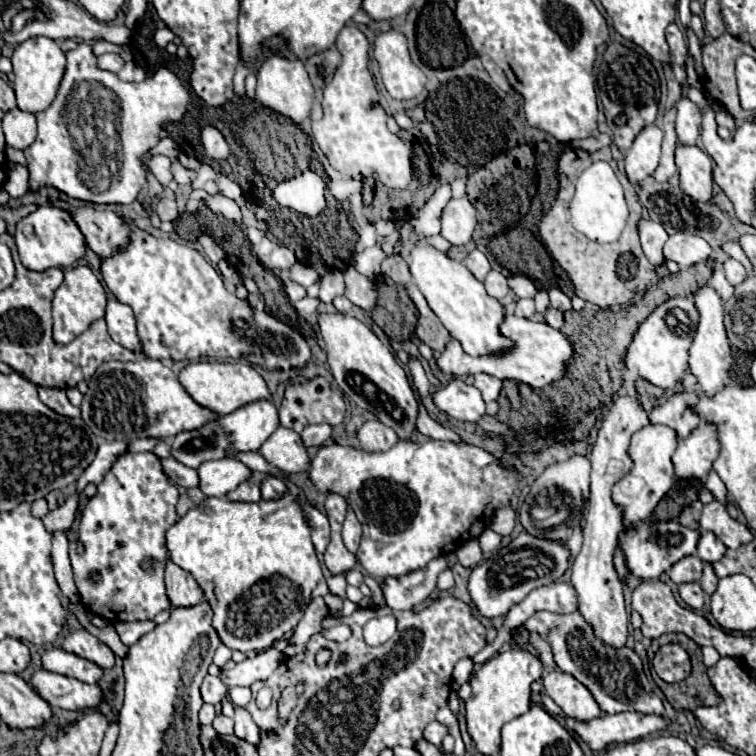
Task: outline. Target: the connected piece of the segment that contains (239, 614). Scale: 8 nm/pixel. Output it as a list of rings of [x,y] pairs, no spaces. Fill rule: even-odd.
[[[292,494],[282,500],[230,502],[226,498],[206,498],[200,506],[188,510],[166,534],[170,560],[186,570],[212,606],[216,628],[222,644],[240,652],[264,652],[276,640],[290,634],[300,622],[308,602],[322,580],[320,562],[310,540],[310,526],[300,512]]]

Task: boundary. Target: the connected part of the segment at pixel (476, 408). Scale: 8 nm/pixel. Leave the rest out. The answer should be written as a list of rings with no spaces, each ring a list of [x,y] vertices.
[[[456,378],[446,388],[436,390],[434,404],[456,420],[478,422],[486,416],[486,402],[482,400],[482,394],[474,386],[468,386],[462,378]]]

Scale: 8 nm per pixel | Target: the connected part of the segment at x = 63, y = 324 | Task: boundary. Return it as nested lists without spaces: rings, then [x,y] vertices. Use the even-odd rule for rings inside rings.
[[[72,266],[64,270],[64,282],[56,290],[52,300],[52,318],[54,318],[54,340],[60,344],[68,344],[78,334],[82,334],[94,320],[104,316],[106,308],[106,292],[96,278],[96,274],[88,266]]]

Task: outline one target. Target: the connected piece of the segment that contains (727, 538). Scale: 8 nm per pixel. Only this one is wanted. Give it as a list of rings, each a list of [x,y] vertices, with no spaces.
[[[720,503],[704,505],[700,528],[714,532],[728,548],[738,548],[754,540],[754,534],[748,530],[748,526],[732,520],[726,507]]]

